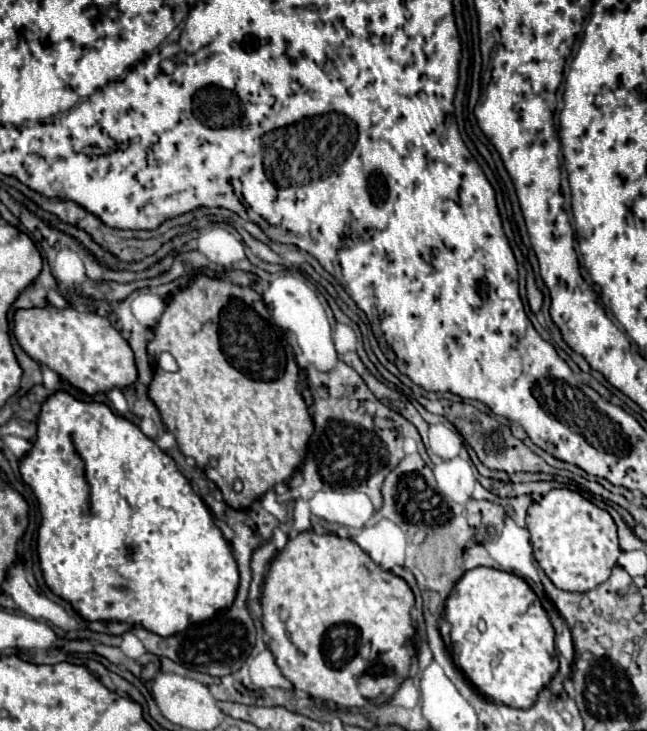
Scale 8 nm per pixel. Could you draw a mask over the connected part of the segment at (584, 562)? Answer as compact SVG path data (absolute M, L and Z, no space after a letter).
M551 490L529 506L527 530L531 532L533 556L549 580L569 592L587 592L605 582L621 554L617 526L609 512L597 508L579 492Z

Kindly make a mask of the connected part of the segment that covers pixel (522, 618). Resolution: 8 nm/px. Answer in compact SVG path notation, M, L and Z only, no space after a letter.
M485 566L467 570L445 600L445 618L451 624L451 652L453 656L457 654L461 670L479 688L479 692L497 704L511 708L531 708L539 690L547 686L559 668L553 642L553 626L531 586L521 576L511 572Z

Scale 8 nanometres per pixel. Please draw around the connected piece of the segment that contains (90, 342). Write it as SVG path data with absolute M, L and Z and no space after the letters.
M51 304L43 308L21 308L13 314L13 334L21 348L39 364L47 364L53 368L61 378L69 380L75 388L87 392L87 394L97 394L97 392L107 392L111 388L125 388L137 380L137 368L135 368L135 358L133 350L127 344L127 340L119 334L119 330L105 318L99 316L97 312L79 312L73 306L65 308L55 308Z

